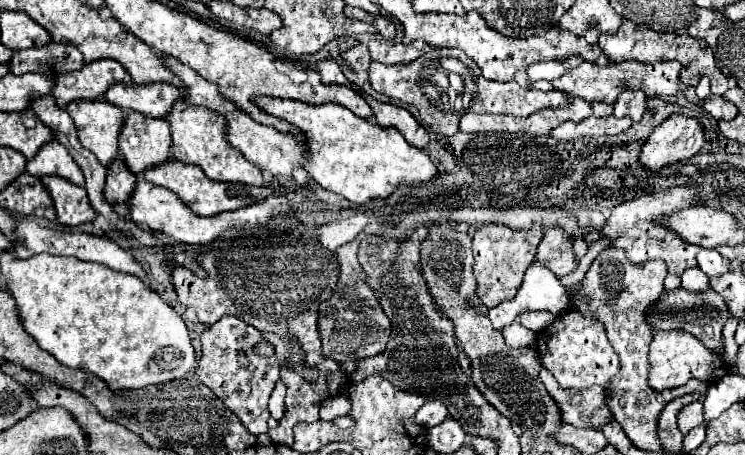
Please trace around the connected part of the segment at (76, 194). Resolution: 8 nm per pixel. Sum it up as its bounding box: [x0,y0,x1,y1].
[42,176,96,226]

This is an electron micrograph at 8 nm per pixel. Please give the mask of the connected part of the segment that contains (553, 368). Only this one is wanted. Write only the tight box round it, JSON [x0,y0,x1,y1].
[538,310,620,388]

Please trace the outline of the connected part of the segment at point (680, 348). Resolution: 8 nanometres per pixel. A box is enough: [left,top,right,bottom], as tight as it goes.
[650,330,728,390]

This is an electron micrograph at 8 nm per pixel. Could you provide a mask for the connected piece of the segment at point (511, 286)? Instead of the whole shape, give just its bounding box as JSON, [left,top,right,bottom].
[472,224,542,308]

